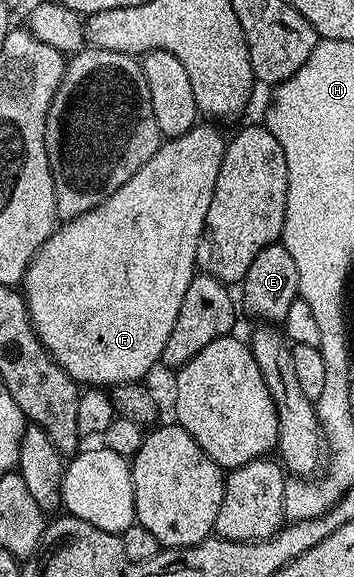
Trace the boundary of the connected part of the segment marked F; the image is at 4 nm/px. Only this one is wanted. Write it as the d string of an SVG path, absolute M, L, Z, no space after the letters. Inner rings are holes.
M199 124L194 126L184 136L167 138L159 146L152 160L128 180L108 200L104 200L96 208L84 212L80 216L63 221L55 229L53 234L48 236L48 240L36 252L36 256L30 262L30 267L26 270L24 279L24 297L26 307L30 313L30 319L34 325L34 331L39 340L44 344L44 348L54 358L60 368L79 384L85 384L90 388L113 388L122 386L126 382L142 382L145 374L162 362L164 344L168 344L168 336L172 336L172 324L176 324L176 316L180 316L180 304L184 301L184 292L188 292L188 284L192 284L196 273L198 261L196 252L202 239L202 230L206 227L206 217L208 216L208 204L212 204L212 192L216 192L216 176L220 176L220 166L224 164L224 154L226 152L227 135L222 135L217 130L217 125Z

